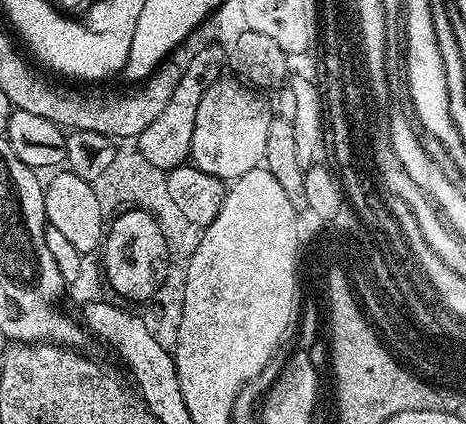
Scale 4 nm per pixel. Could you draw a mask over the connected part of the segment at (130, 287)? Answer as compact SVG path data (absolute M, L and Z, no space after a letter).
M124 209L116 216L118 217L113 223L111 220L102 243L102 271L107 286L112 286L124 299L148 301L158 290L168 269L166 238L155 216L149 212Z

